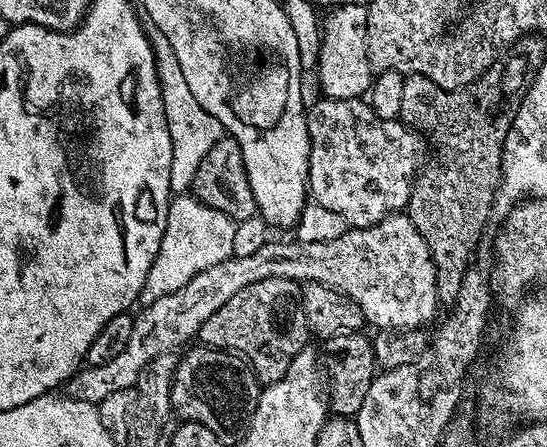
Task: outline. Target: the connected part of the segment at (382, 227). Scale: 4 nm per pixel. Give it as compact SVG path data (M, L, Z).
M405 215L385 217L380 223L369 225L366 229L347 228L346 232L340 235L339 238L332 239L330 242L302 242L297 239L274 241L274 239L268 239L264 243L264 247L259 247L258 250L252 251L252 255L244 255L243 257L232 256L224 263L216 263L216 267L208 267L208 271L200 271L200 275L196 275L196 279L188 279L188 283L184 283L184 287L180 287L180 291L172 291L172 295L164 295L164 299L156 299L156 303L145 306L145 308L141 310L143 313L140 315L137 314L137 316L134 317L132 339L128 339L128 347L124 347L124 351L120 351L120 355L116 355L116 359L112 359L108 363L104 363L103 365L86 365L79 369L78 372L66 382L64 386L65 392L69 394L69 396L76 398L77 401L87 401L93 405L98 405L99 402L108 398L108 395L115 394L116 391L121 391L124 388L135 388L138 384L138 376L142 374L144 367L149 361L156 359L156 355L181 350L187 343L193 342L198 336L200 327L204 327L204 323L208 323L208 319L212 319L212 315L216 315L216 311L220 311L220 307L224 307L224 303L228 303L228 299L232 299L232 295L236 295L236 291L244 291L244 287L252 287L252 283L260 283L260 279L288 279L289 281L297 281L299 283L320 283L321 285L327 285L329 289L334 289L337 293L342 293L345 297L350 298L350 300L358 304L358 310L361 311L363 318L365 318L369 324L371 321L371 323L375 325L374 329L378 331L421 330L423 327L428 326L426 324L433 319L434 312L440 309L438 292L436 291L436 267L432 263L432 255L428 251L426 244L422 242L422 236L416 231L416 227L410 222L409 217Z

